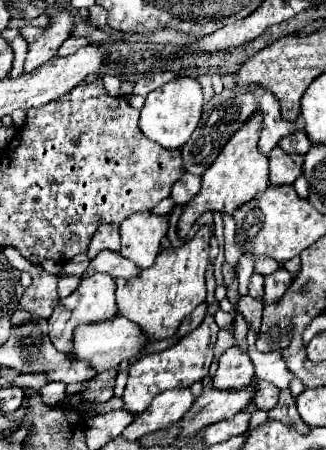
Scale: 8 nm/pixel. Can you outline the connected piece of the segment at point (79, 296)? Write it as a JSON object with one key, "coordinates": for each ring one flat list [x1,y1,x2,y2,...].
{"coordinates":[[94,273,94,275,84,275,80,279,80,285,74,293,70,293,66,299,60,299,58,307,54,309,52,317,48,319,48,331,52,337,52,343,58,351,62,353,70,353,72,351,72,331,74,327,82,325,82,323,96,323,96,321,104,321,104,319,112,319,118,309,116,309,116,301,114,301,114,279,104,275,104,273]]}

